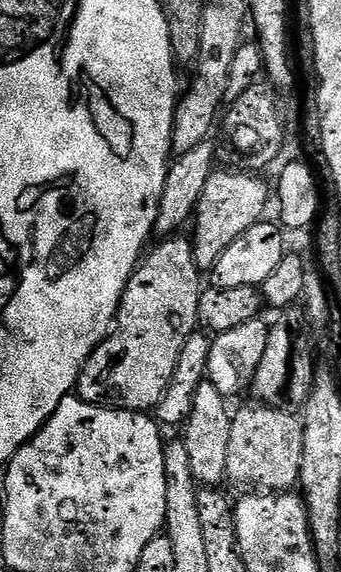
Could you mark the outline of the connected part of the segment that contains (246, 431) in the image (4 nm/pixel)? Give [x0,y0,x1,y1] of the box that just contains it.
[226,405,304,493]

